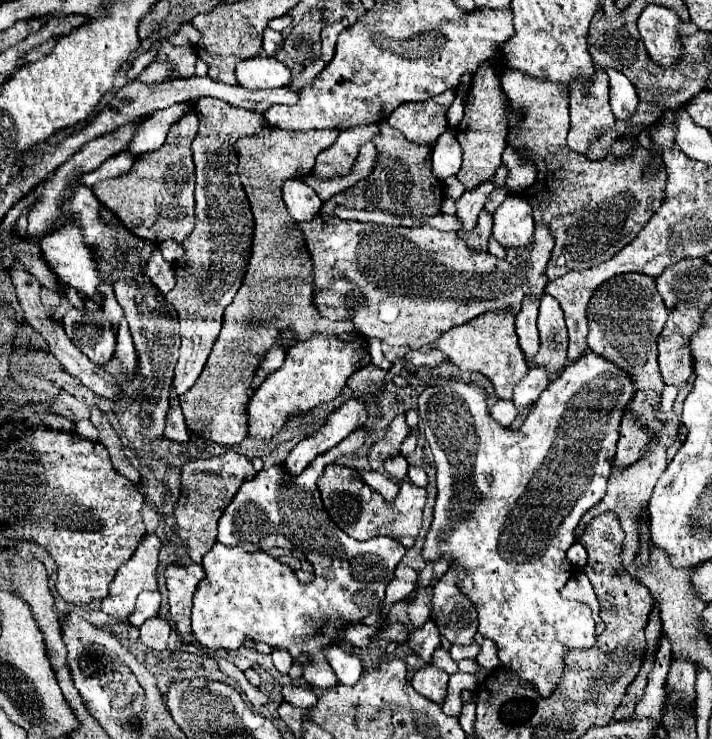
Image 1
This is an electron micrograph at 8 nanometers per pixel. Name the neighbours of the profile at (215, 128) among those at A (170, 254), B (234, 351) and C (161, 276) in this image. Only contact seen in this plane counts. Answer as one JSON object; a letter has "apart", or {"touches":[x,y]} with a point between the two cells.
{"A":{"touches":[181,256]},"B":{"touches":[250,251]},"C":{"touches":[174,280]}}

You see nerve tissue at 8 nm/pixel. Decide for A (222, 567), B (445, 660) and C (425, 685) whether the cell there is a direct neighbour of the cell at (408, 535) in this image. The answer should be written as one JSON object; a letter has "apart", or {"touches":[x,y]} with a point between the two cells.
{"A":{"touches":[342,529]},"B":"apart","C":"apart"}

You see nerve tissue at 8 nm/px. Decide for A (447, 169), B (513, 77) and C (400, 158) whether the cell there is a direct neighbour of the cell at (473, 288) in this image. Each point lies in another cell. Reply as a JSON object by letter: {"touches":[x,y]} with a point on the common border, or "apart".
{"A":"apart","B":{"touches":[551,248]},"C":{"touches":[327,214]}}

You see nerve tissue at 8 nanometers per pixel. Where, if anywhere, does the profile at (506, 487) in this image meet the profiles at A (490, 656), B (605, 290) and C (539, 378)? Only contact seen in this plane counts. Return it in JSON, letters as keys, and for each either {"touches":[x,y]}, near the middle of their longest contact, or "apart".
{"A":{"touches":[497,649]},"B":{"touches":[615,365]},"C":{"touches":[541,394]}}

